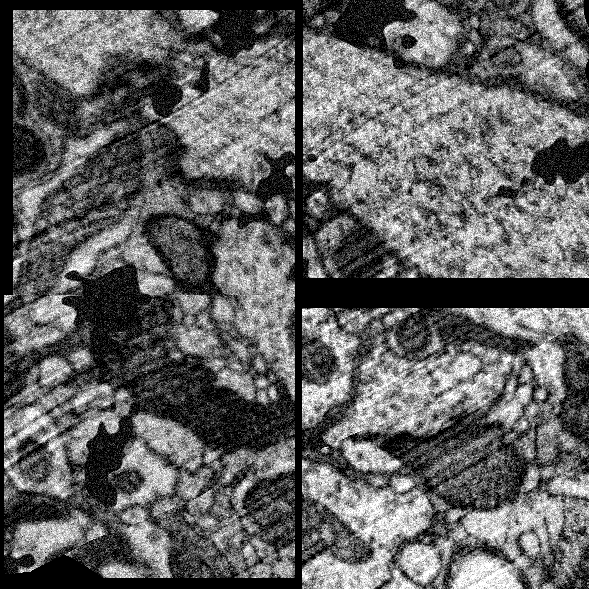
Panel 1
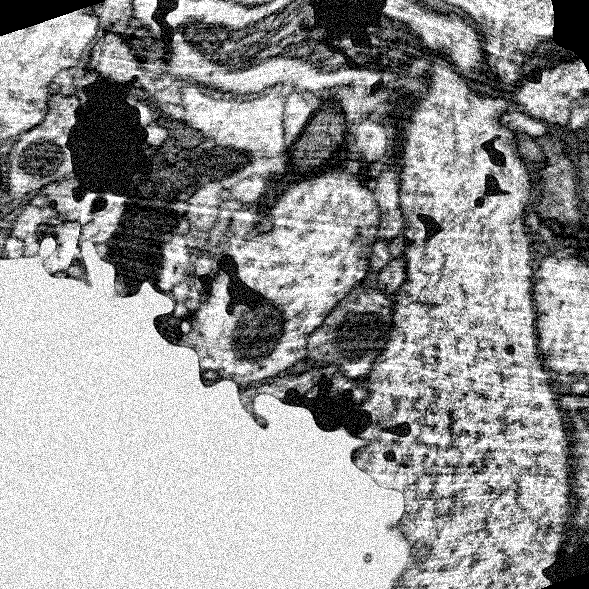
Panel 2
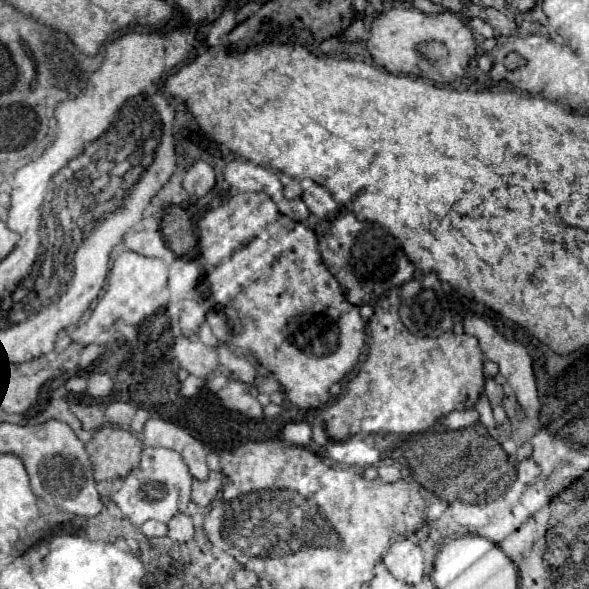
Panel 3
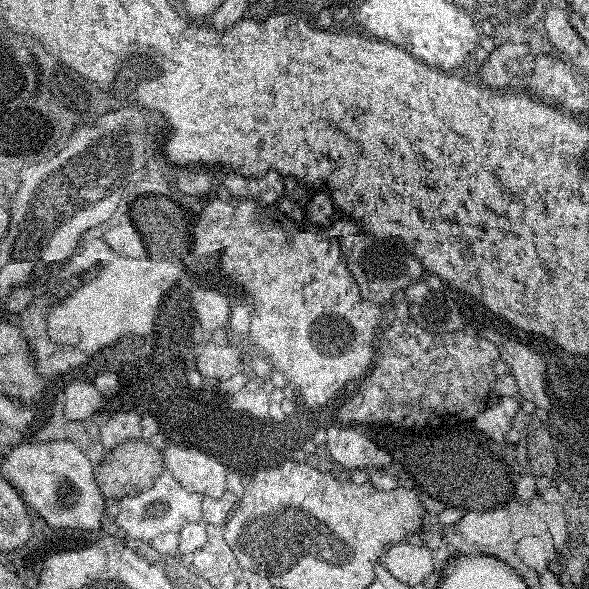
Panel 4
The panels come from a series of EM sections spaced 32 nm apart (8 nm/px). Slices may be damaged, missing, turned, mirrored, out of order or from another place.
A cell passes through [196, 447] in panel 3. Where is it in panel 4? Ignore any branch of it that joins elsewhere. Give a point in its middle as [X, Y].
[200, 474]

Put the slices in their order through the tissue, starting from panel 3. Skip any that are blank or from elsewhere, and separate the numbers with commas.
3, 2, 1, 4

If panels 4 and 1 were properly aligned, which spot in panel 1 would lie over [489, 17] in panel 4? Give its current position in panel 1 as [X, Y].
[478, 11]

